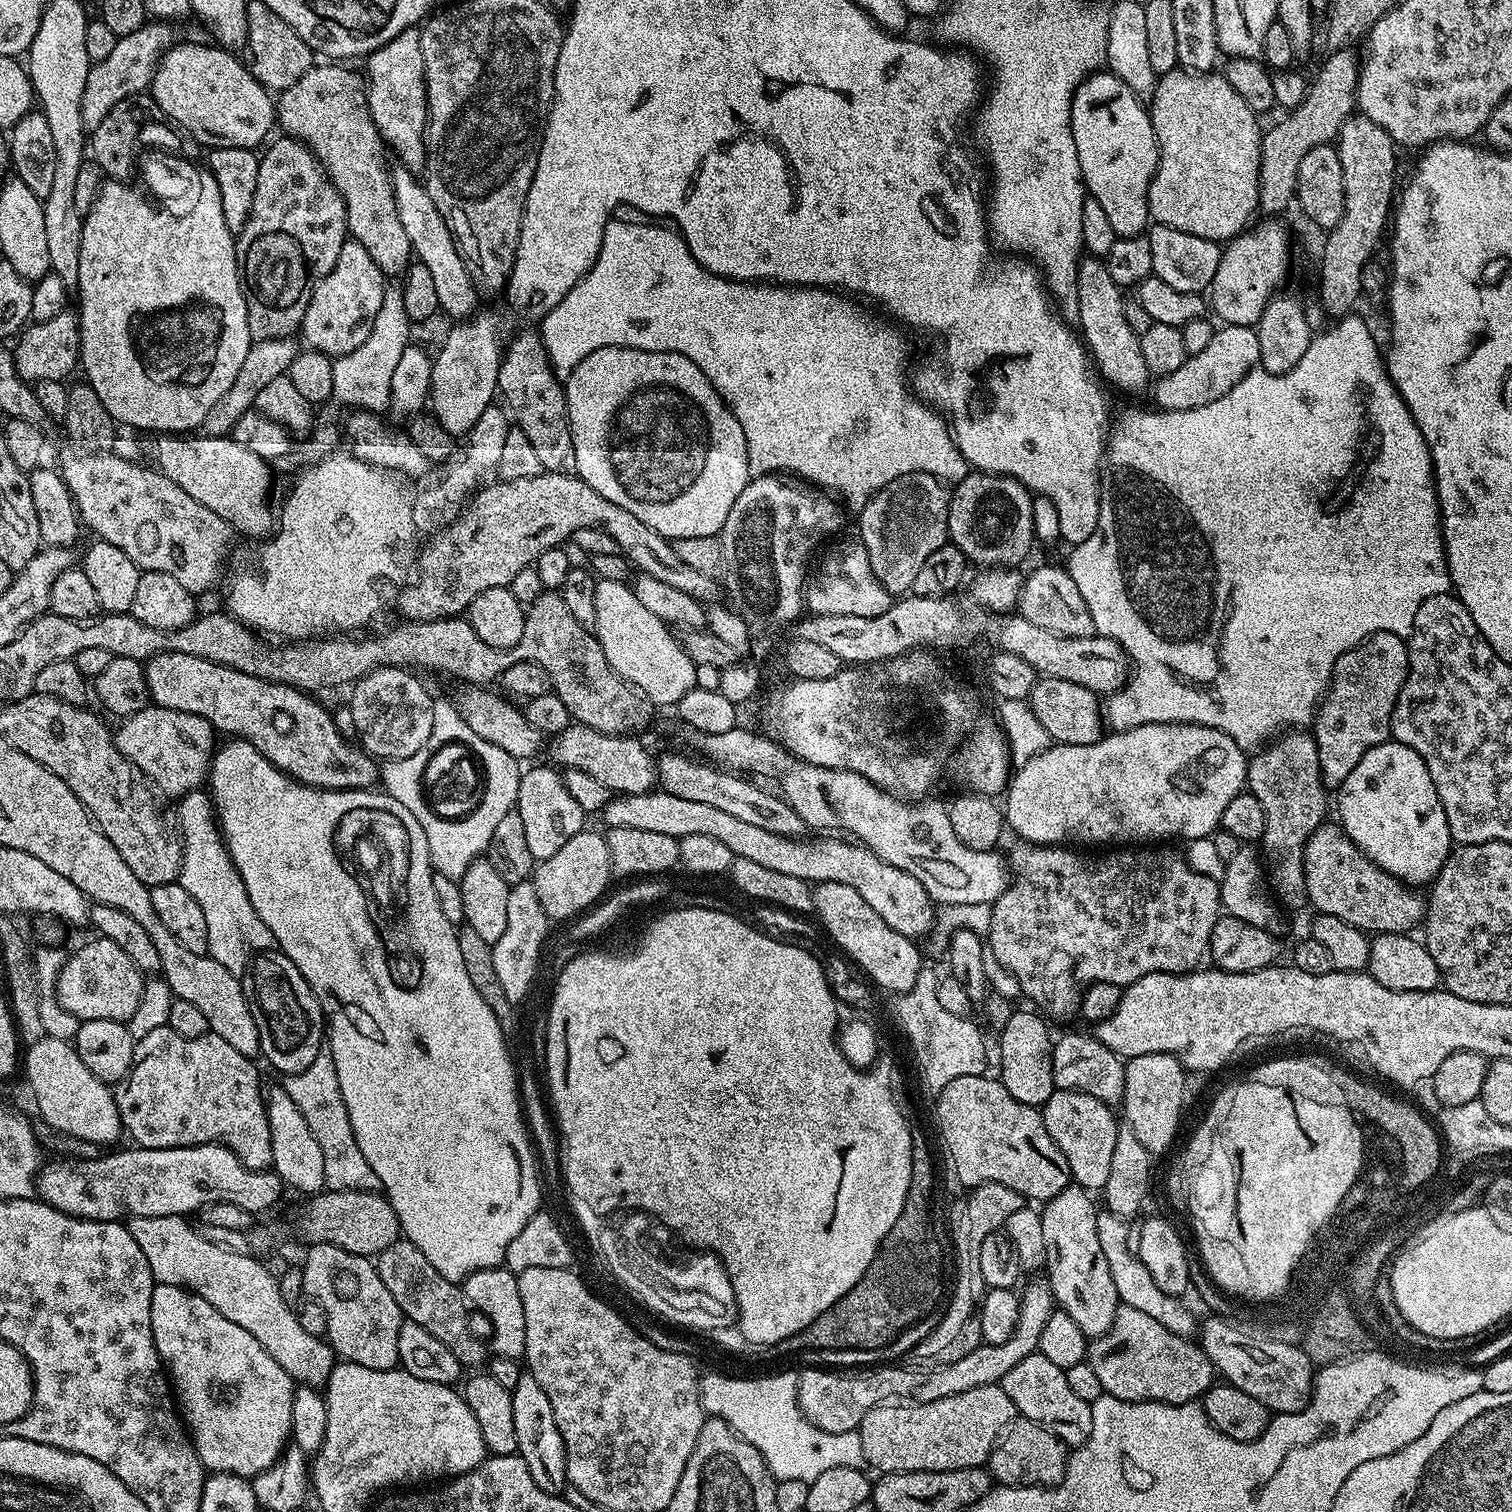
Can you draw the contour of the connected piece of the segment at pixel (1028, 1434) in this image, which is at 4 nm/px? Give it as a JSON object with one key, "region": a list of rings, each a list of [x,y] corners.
{"region":[[[1017,1418],[1004,1429],[997,1440],[986,1465],[992,1479],[1000,1486],[1035,1486],[1055,1488],[1064,1480],[1068,1469],[1069,1449],[1057,1436],[1050,1434],[1041,1424]]]}

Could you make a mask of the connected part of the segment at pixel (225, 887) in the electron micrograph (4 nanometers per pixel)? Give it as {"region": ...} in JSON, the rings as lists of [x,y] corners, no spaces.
{"region":[[[199,788],[179,797],[177,804],[176,826],[183,846],[178,883],[198,902],[205,915],[209,955],[226,970],[241,977],[247,971],[250,954],[275,949],[276,939],[251,905],[245,884],[229,858],[211,795]]]}

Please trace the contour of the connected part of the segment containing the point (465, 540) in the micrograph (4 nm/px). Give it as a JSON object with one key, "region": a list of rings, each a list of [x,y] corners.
{"region":[[[543,472],[534,478],[514,478],[495,483],[481,487],[460,515],[439,534],[433,535],[429,539],[433,539],[429,544],[427,541],[423,545],[418,556],[414,579],[399,589],[400,612],[404,615],[401,617],[405,621],[446,620],[467,613],[470,602],[474,602],[474,598],[478,598],[482,590],[509,587],[514,574],[533,567],[536,560],[542,558],[542,554],[546,554],[546,550],[561,547],[565,542],[571,541],[575,532],[583,528],[604,528],[606,534],[610,534],[610,538],[618,542],[624,559],[637,573],[645,572],[650,574],[650,578],[658,578],[678,590],[686,590],[686,594],[701,602],[712,602],[717,599],[717,581],[706,578],[706,574],[701,574],[698,570],[691,569],[686,562],[682,562],[682,558],[678,558],[673,541],[650,530],[644,522],[638,522],[638,518],[634,518],[634,514],[630,514],[628,510],[622,510],[622,506],[614,506],[614,502],[602,498],[602,494],[598,494],[579,476]]]}

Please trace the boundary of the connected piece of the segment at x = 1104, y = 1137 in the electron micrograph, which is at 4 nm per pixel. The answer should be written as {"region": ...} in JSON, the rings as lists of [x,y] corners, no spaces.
{"region":[[[1055,1091],[1052,1097],[1048,1099],[1047,1102],[1042,1106],[1042,1111],[1044,1113],[1044,1121],[1046,1122],[1046,1130],[1050,1130],[1050,1138],[1054,1138],[1054,1142],[1058,1146],[1058,1150],[1062,1150],[1062,1154],[1066,1154],[1066,1162],[1070,1166],[1072,1171],[1072,1179],[1075,1183],[1079,1184],[1081,1188],[1087,1188],[1089,1190],[1102,1190],[1106,1186],[1106,1178],[1110,1178],[1110,1161],[1112,1155],[1114,1155],[1114,1142],[1116,1141],[1116,1133],[1118,1131],[1118,1125],[1116,1125],[1116,1118],[1118,1122],[1118,1116],[1116,1116],[1109,1105],[1104,1104],[1098,1098],[1090,1098],[1090,1094],[1082,1094],[1081,1092],[1062,1092]]]}

